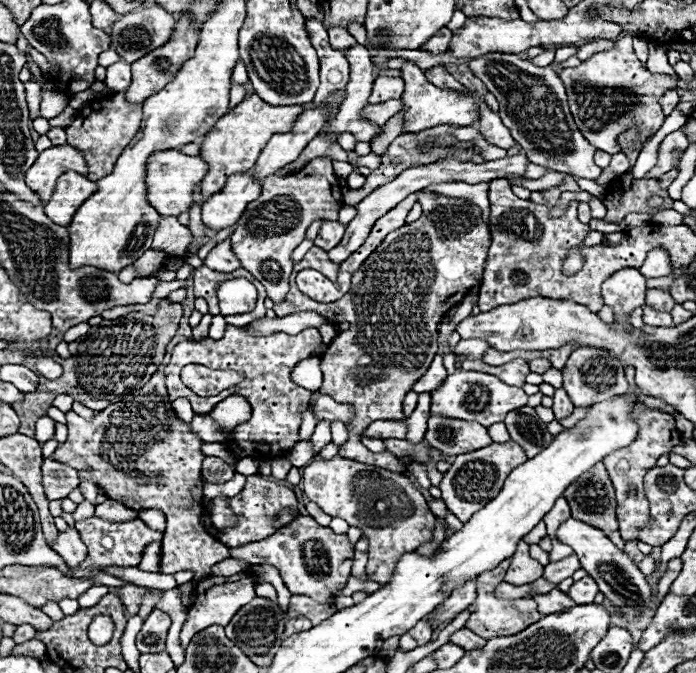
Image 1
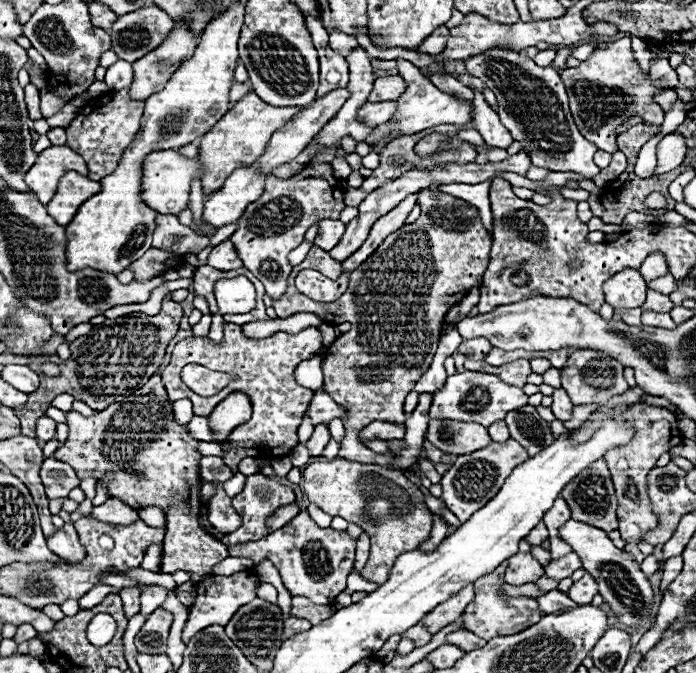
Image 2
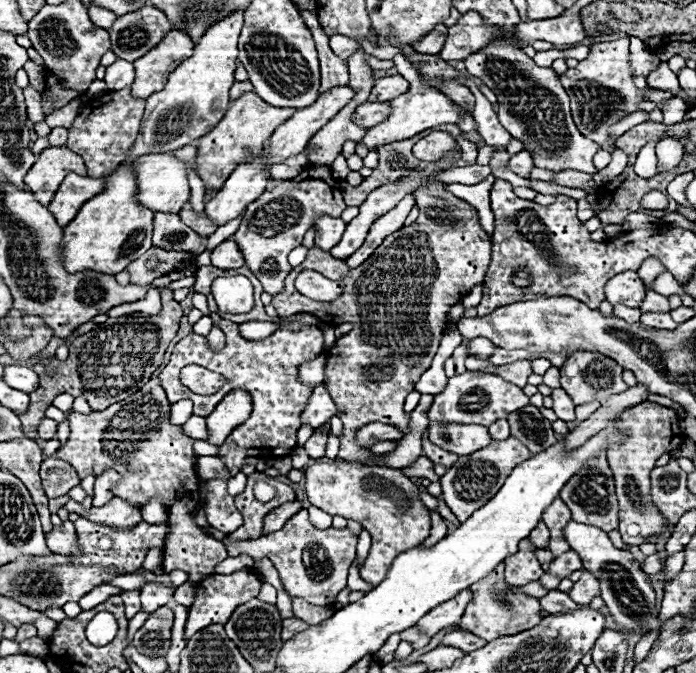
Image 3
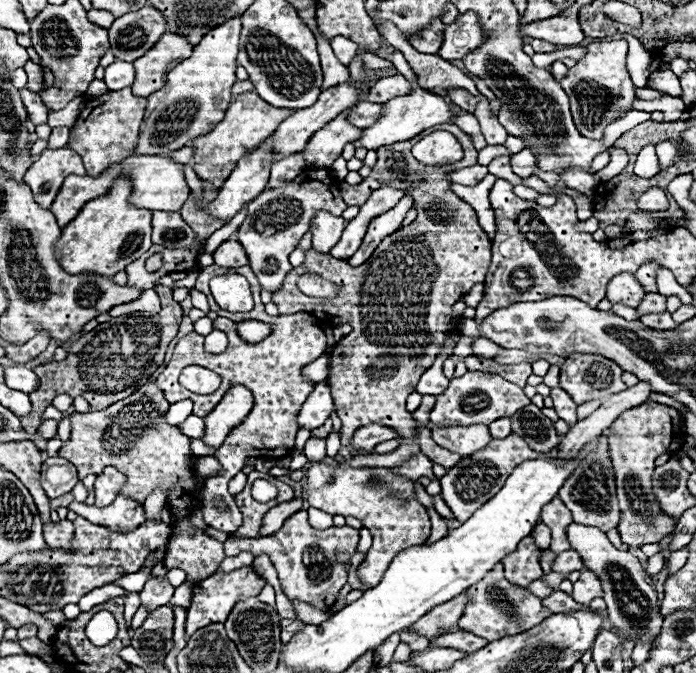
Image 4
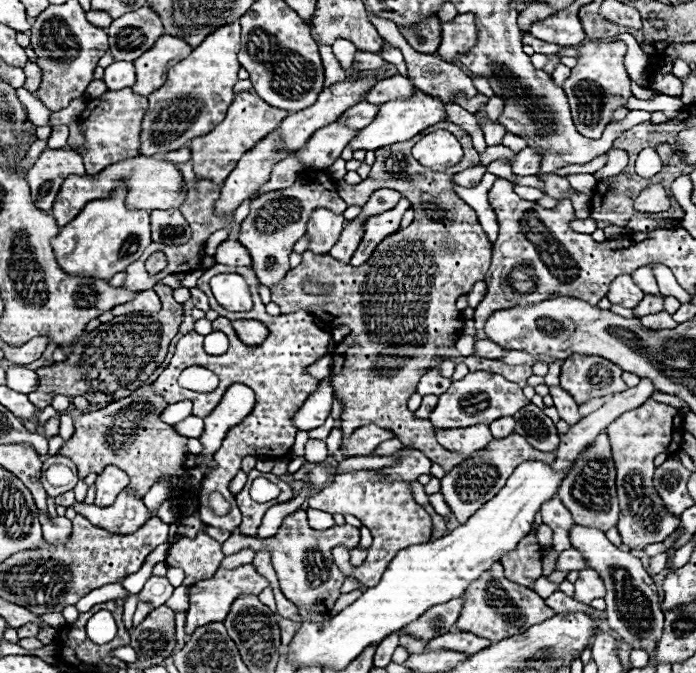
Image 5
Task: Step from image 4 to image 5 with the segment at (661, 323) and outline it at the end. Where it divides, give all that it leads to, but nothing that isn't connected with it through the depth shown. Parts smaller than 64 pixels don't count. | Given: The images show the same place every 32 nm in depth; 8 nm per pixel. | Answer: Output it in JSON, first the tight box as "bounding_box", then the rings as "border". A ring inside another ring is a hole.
{"bounding_box":[640,310,678,330],"border":[[[664,310],[658,312],[658,314],[642,316],[640,320],[642,320],[642,324],[644,324],[646,328],[650,328],[650,330],[668,330],[668,328],[678,326],[678,324],[672,320],[672,316],[670,316],[668,312],[664,312]]]}

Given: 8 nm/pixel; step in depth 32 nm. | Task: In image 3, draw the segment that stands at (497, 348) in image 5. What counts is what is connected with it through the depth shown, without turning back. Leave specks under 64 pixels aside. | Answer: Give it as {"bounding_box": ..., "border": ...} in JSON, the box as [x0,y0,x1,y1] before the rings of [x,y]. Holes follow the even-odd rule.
{"bounding_box":[468,338,496,358],"border":[[[474,338],[474,340],[470,340],[468,350],[470,350],[470,356],[490,358],[496,352],[496,346],[490,340],[486,340],[486,338]]]}

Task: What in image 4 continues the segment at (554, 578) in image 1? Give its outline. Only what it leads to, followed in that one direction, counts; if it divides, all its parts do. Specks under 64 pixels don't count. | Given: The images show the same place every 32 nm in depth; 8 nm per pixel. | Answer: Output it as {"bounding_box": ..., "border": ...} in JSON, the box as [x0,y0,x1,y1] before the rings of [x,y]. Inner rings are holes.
{"bounding_box":[552,550,586,576],"border":[[[566,550],[566,552],[558,554],[558,558],[552,566],[554,572],[562,572],[564,576],[568,576],[574,570],[582,570],[582,568],[586,568],[586,566],[584,566],[584,562],[576,550]]]}

